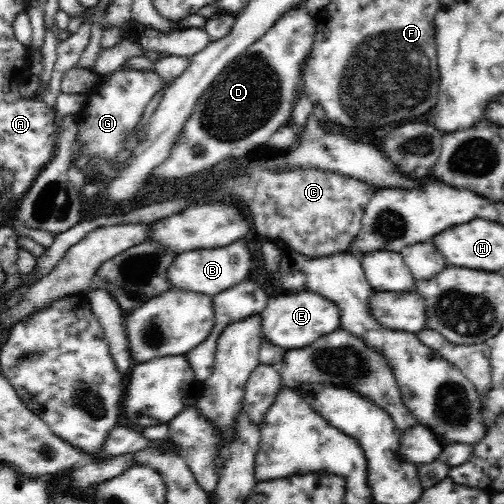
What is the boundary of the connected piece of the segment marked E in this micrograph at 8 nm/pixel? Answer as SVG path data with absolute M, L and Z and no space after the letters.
M286 291L269 298L262 313L262 333L270 344L284 350L297 349L310 345L322 335L341 328L340 309L334 301L314 291Z

